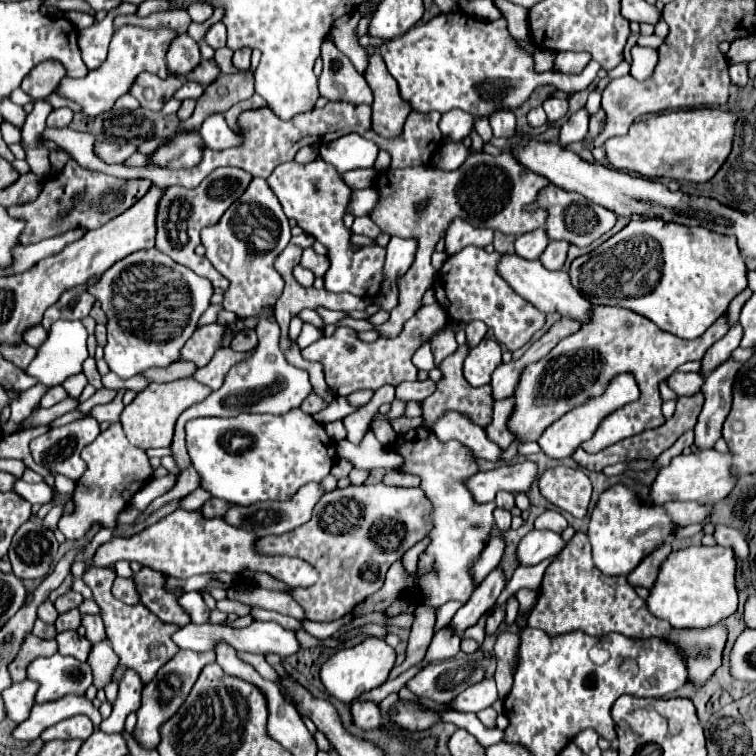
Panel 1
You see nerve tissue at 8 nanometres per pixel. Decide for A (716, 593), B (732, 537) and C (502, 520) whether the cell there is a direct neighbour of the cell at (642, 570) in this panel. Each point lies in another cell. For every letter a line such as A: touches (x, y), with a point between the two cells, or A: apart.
A: touches (659, 568)
B: apart
C: apart

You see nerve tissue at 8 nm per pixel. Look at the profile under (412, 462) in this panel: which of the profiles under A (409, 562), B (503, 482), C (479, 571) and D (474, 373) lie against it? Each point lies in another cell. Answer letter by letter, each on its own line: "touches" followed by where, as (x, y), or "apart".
A: touches (426, 545)
B: touches (471, 492)
C: touches (476, 560)
D: apart

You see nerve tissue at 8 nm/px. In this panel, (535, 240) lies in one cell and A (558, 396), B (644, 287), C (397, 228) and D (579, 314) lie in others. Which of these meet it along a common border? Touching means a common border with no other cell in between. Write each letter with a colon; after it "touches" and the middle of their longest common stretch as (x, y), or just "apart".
A: apart
B: apart
C: touches (529, 230)
D: touches (525, 258)

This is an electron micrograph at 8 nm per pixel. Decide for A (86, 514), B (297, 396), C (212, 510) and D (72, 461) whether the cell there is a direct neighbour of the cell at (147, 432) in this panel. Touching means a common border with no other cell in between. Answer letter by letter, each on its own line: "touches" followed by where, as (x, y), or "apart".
A: touches (128, 440)
B: touches (183, 412)
C: apart
D: apart

